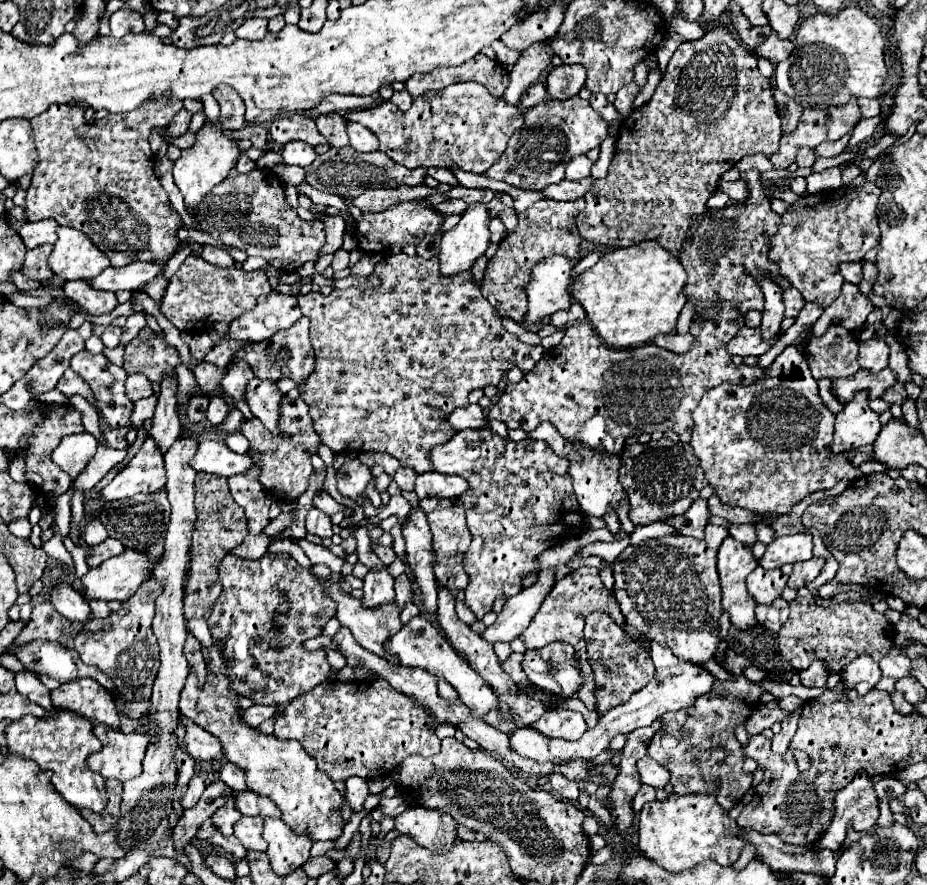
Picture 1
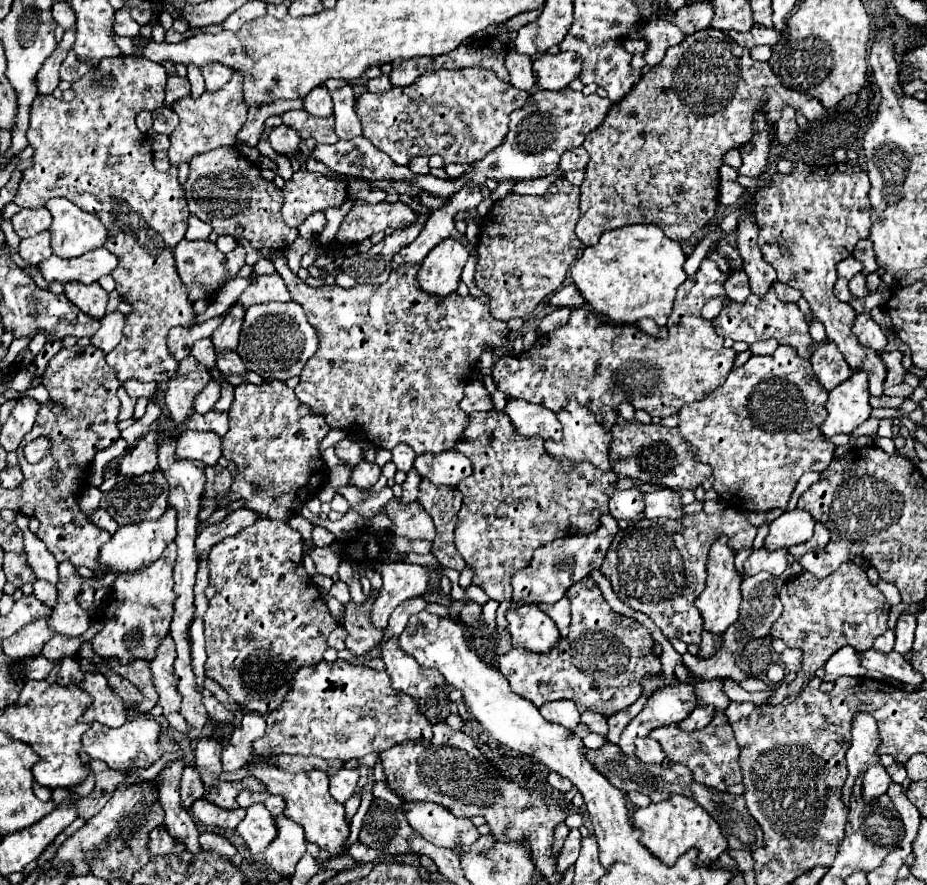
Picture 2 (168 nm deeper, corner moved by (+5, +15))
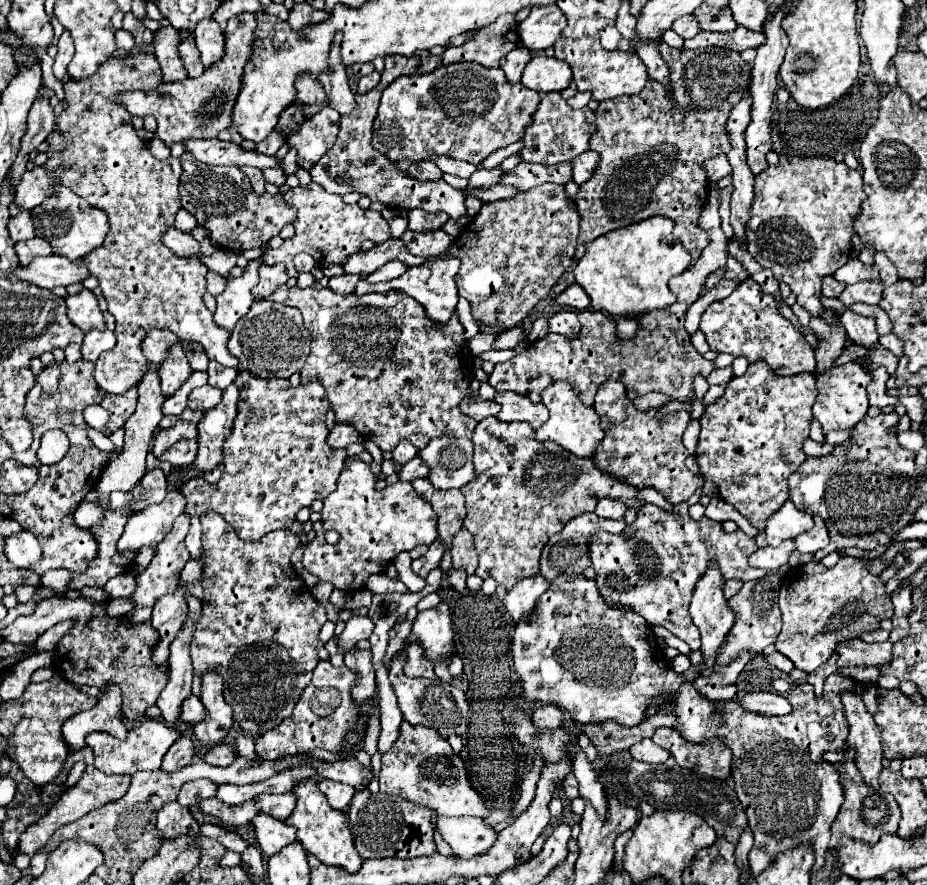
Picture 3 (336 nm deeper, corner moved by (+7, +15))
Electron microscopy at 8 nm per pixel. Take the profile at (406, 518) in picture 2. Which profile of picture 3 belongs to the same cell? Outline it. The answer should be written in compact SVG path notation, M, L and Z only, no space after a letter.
M352 457L346 461L353 461L340 473L337 479L337 487L334 493L330 493L324 499L324 509L322 509L322 533L328 529L336 529L340 533L340 541L336 545L330 545L324 537L314 539L304 547L304 569L308 569L312 575L316 575L322 581L330 581L336 589L342 591L356 591L362 589L366 579L372 573L382 573L390 565L390 561L400 553L400 551L410 551L416 545L430 545L436 541L436 515L432 507L420 499L420 495L412 489L408 481L398 481L390 487L386 487L382 493L376 491L376 477L370 469L370 465L360 460L360 457Z

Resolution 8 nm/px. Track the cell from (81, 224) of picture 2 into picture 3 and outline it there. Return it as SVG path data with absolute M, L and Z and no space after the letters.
M56 187L58 195L46 199L42 205L32 209L34 215L34 225L36 225L36 235L46 239L52 245L52 251L56 255L68 257L70 261L88 255L92 249L100 247L106 233L108 233L108 217L104 211L84 203L82 197L78 197L74 191L66 187Z

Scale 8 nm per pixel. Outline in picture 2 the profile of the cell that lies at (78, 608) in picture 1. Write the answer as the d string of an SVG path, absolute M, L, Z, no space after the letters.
M18 513L15 522L23 532L23 549L24 553L26 553L26 563L30 565L30 569L34 571L34 575L38 579L46 579L52 585L56 585L58 583L58 561L54 561L54 555L30 531L28 527L29 517Z

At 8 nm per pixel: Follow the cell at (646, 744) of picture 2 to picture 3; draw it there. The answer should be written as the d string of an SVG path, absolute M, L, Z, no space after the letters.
M642 739L640 743L634 743L630 747L630 755L632 755L632 759L648 761L648 763L664 763L670 757L670 753L662 747L658 747L652 739Z

